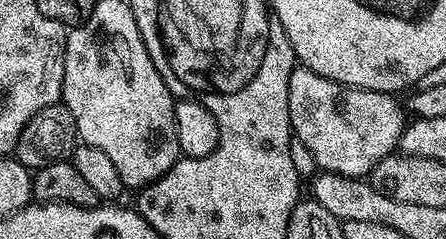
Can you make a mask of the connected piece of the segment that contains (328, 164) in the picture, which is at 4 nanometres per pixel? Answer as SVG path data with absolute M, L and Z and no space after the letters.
M297 66L290 74L288 113L295 139L310 150L317 169L335 175L367 177L382 158L393 155L406 127L395 95L351 88Z

